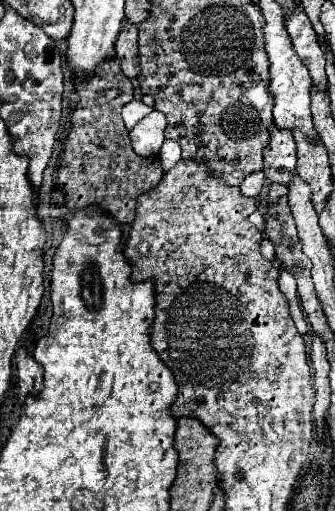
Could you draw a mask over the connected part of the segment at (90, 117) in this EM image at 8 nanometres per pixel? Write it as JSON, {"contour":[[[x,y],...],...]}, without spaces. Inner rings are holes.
{"contour":[[[113,60],[99,64],[89,82],[77,84],[77,94],[79,104],[71,116],[73,126],[57,172],[57,180],[67,194],[67,206],[83,208],[87,204],[99,204],[101,208],[109,210],[119,224],[131,224],[135,218],[137,196],[155,188],[163,178],[163,170],[155,156],[141,158],[133,152],[121,120],[121,108],[133,100],[133,84]]]}

